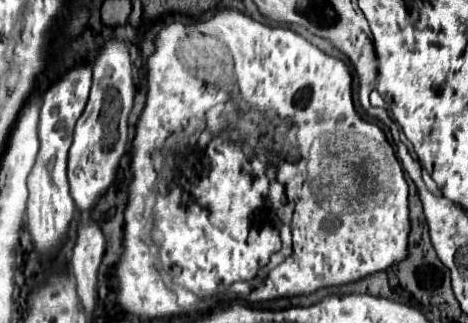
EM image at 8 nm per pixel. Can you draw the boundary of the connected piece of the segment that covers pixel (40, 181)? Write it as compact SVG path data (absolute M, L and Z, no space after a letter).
M80 64L70 68L66 74L60 76L42 96L42 110L40 110L40 124L38 124L38 138L40 138L40 152L36 156L34 168L28 176L28 206L26 206L26 228L32 234L32 240L40 252L50 252L62 244L70 220L74 216L74 200L68 192L68 178L66 178L66 156L72 144L72 130L84 106L88 102L88 86L92 84L92 66Z

